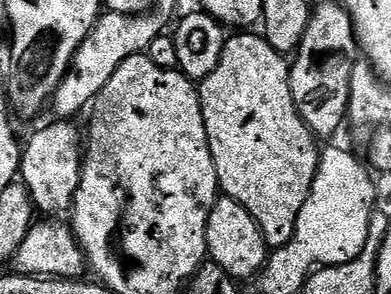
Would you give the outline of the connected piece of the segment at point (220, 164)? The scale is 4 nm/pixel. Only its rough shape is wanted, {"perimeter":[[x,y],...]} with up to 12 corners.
{"perimeter":[[229,36],[199,82],[223,196],[290,243],[322,149],[290,65]]}

